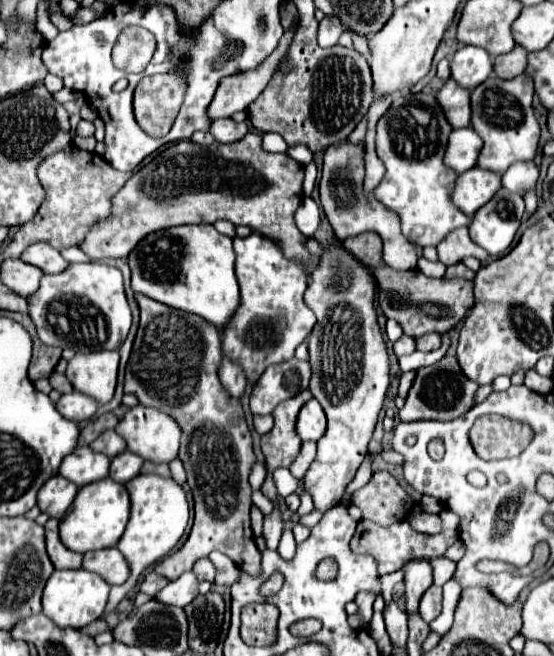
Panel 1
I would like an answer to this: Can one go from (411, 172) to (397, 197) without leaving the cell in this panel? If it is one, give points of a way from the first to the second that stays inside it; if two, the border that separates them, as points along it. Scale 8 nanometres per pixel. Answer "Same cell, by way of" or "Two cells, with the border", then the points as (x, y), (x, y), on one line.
Same cell, by way of (404, 182), (399, 198)

